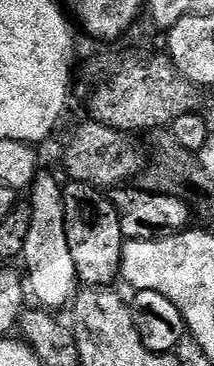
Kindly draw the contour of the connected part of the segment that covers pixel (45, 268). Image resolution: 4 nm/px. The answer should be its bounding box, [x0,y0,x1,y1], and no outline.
[22,180,78,310]

